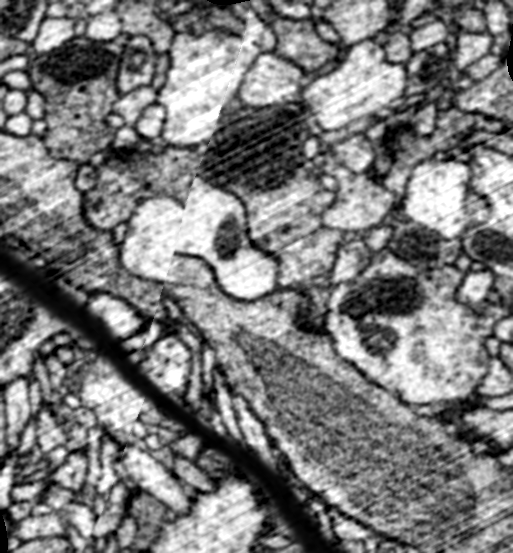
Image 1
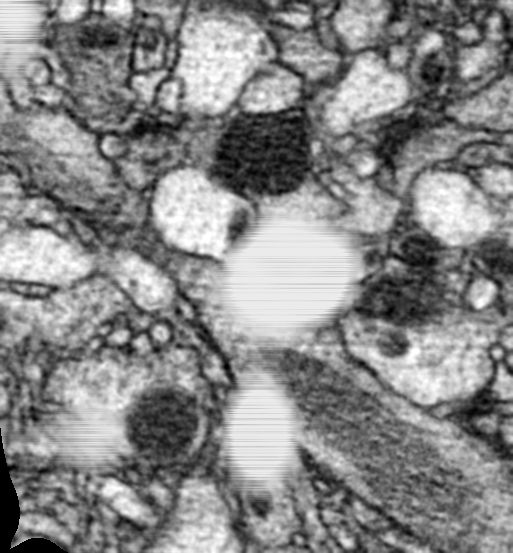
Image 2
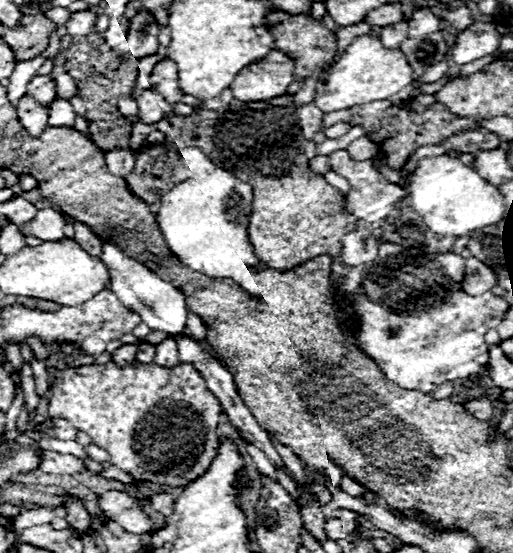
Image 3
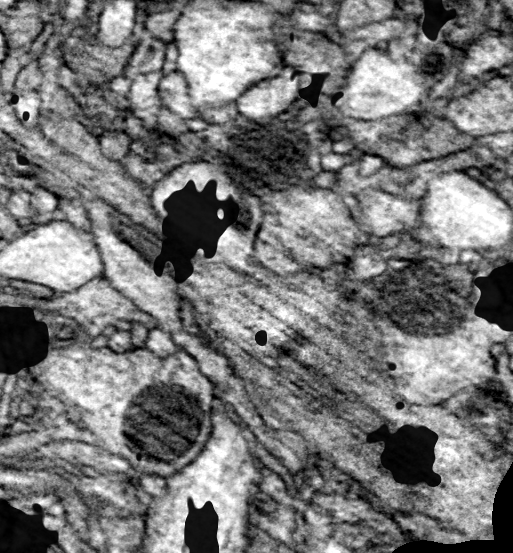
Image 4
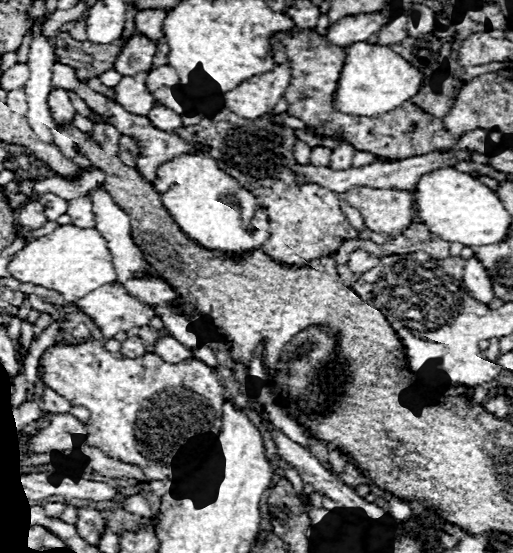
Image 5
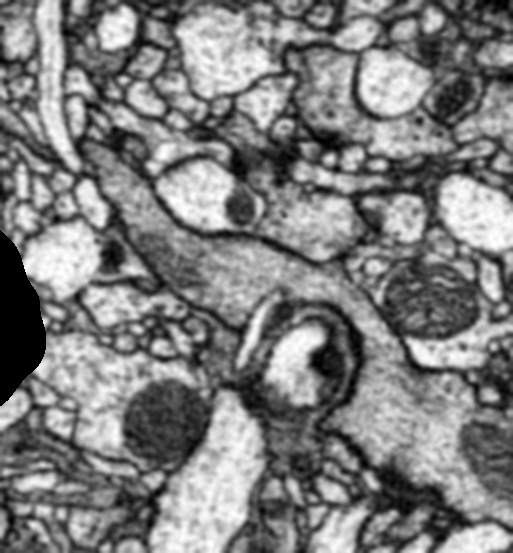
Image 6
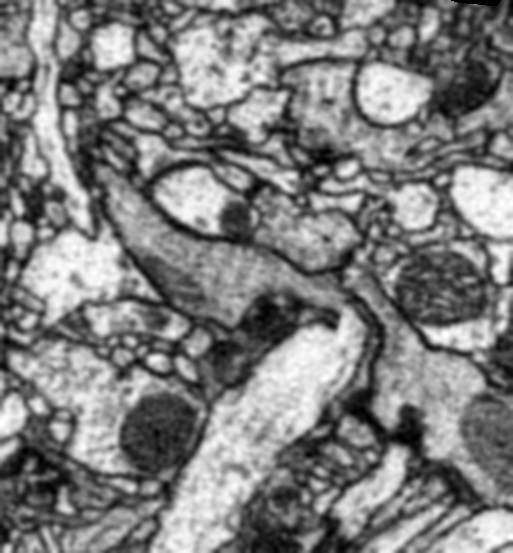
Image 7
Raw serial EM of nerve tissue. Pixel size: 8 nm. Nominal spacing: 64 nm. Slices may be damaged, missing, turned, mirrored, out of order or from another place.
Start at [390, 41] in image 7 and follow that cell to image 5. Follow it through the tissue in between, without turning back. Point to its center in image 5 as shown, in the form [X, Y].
[397, 27]

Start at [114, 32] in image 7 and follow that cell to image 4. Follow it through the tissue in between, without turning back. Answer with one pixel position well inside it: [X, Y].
[117, 21]

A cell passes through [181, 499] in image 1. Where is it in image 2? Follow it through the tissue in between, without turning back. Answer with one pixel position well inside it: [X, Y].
[127, 502]

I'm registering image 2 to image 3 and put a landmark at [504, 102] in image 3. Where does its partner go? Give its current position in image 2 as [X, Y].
[511, 117]

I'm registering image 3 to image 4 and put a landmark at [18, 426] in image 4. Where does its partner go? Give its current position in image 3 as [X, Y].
[25, 441]

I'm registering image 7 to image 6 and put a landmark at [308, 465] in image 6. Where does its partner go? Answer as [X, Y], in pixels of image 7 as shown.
[314, 452]

